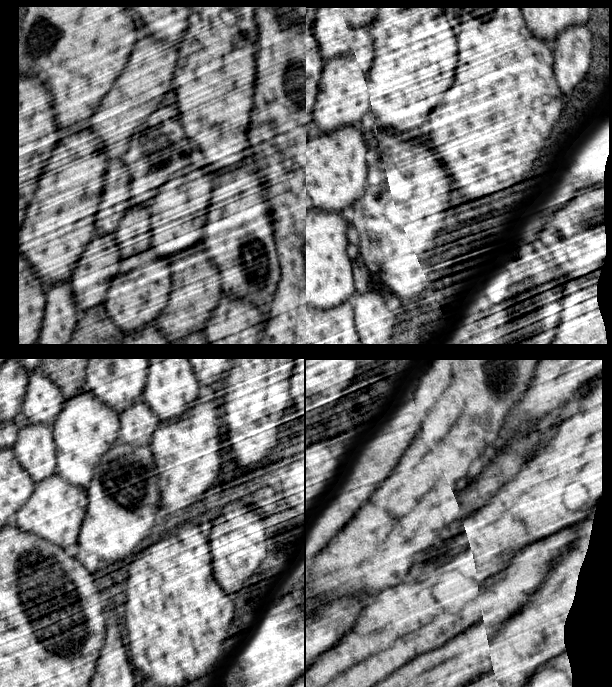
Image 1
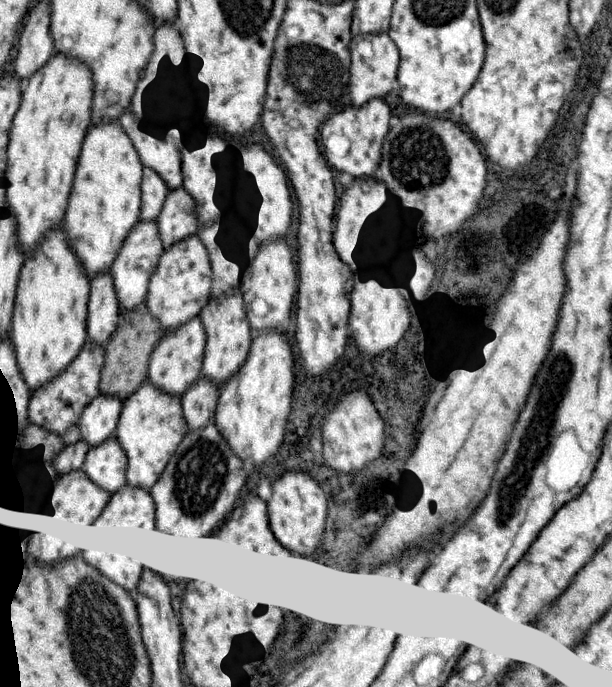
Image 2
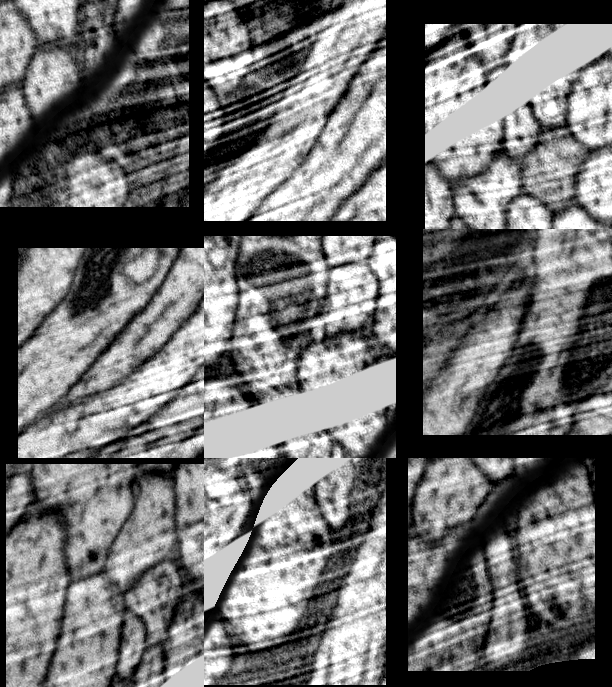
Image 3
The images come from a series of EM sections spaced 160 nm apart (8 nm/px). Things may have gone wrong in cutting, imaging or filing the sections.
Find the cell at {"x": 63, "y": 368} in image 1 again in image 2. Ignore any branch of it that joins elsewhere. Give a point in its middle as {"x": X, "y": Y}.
{"x": 127, "y": 353}

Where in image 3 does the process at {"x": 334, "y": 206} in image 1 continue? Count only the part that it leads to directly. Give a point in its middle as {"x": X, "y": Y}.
{"x": 329, "y": 373}

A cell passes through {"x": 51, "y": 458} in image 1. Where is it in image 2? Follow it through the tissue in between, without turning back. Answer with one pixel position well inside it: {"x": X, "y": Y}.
{"x": 104, "y": 464}

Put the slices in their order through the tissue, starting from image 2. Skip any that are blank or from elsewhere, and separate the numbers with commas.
2, 3, 1

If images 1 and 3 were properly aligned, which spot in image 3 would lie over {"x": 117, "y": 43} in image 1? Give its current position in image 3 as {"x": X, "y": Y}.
{"x": 108, "y": 510}

